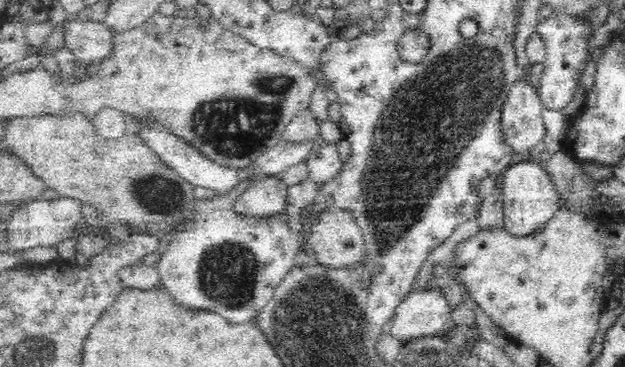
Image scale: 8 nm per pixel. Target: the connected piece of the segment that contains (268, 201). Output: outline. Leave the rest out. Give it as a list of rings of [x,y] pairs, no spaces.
[[[261,176],[234,201],[233,209],[253,217],[273,216],[284,211],[288,186],[278,176]]]

